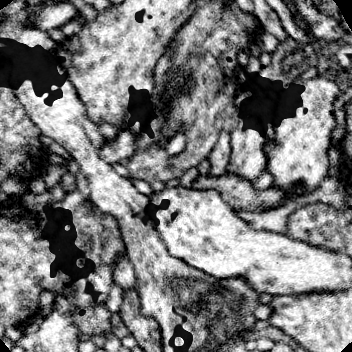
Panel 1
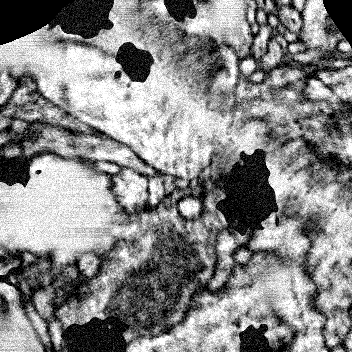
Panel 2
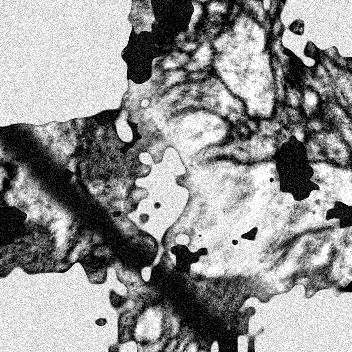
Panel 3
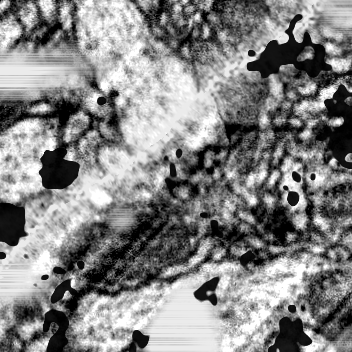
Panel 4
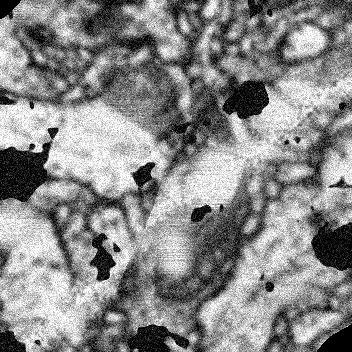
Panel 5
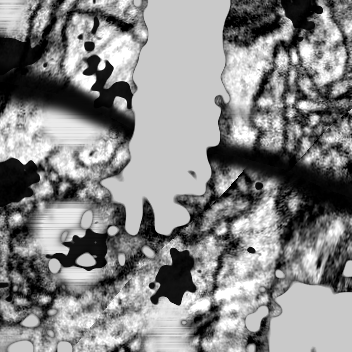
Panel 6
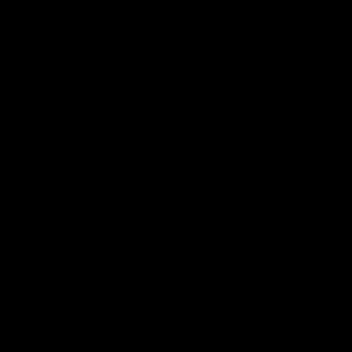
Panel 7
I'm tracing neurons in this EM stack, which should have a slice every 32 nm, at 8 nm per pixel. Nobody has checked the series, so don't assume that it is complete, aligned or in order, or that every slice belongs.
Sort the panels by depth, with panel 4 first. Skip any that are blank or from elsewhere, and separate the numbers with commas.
4, 5, 3, 2, 6, 1

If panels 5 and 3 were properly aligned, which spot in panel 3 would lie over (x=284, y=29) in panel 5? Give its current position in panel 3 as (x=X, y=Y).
(x=172, y=322)

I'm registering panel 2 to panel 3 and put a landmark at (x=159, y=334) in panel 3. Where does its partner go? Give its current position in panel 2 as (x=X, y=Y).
(x=312, y=80)

